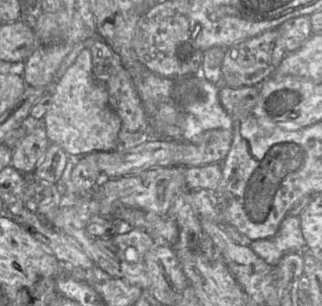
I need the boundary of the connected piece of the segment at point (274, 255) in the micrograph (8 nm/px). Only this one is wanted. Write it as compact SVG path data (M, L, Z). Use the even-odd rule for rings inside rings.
M286 215L274 236L249 242L253 252L271 266L276 266L288 253L301 253L306 250L299 216Z

